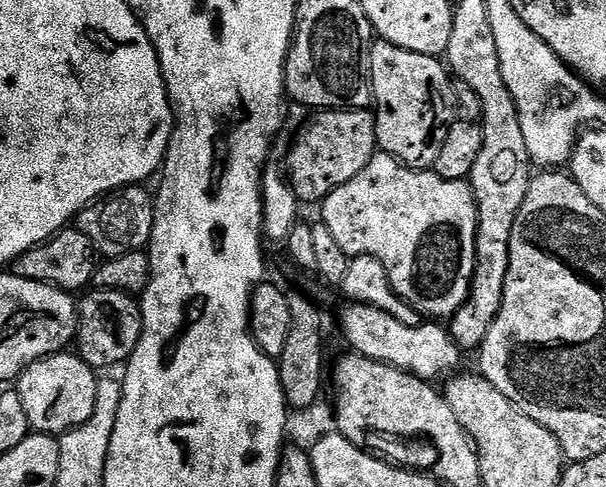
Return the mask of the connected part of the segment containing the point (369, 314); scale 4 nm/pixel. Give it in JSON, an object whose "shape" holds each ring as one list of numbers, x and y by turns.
{"shape":[[349,303,346,306,341,313,341,329,349,340,348,348,352,352,360,353,367,359,375,359,384,365,402,369,405,373,430,383,436,382,436,377,448,378,454,371,462,368,460,365,463,351,450,337,444,324,408,325,399,323,399,319,395,319,387,311,376,309,373,305]]}

